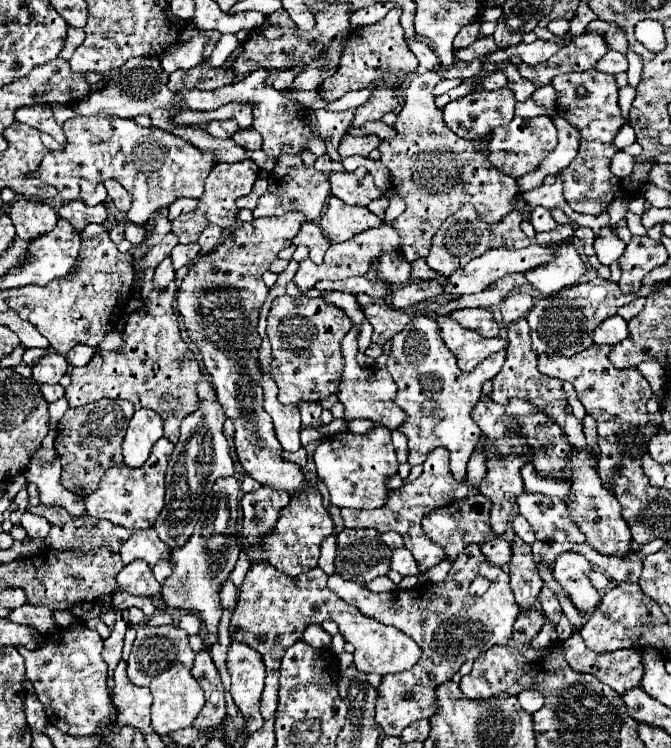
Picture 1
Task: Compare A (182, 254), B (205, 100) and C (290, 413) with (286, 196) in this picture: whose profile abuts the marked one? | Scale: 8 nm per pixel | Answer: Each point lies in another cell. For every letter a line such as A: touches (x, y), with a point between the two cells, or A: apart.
A: apart
B: touches (287, 154)
C: apart

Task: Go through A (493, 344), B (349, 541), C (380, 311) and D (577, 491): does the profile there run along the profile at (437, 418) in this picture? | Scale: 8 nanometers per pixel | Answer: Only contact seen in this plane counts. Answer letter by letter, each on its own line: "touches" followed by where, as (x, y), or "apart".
A: touches (455, 355)
B: apart
C: touches (401, 329)
D: touches (477, 440)

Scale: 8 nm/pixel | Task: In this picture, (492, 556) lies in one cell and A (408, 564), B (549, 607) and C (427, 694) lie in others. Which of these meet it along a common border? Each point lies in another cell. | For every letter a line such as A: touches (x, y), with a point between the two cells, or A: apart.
A: apart
B: apart
C: touches (487, 559)

